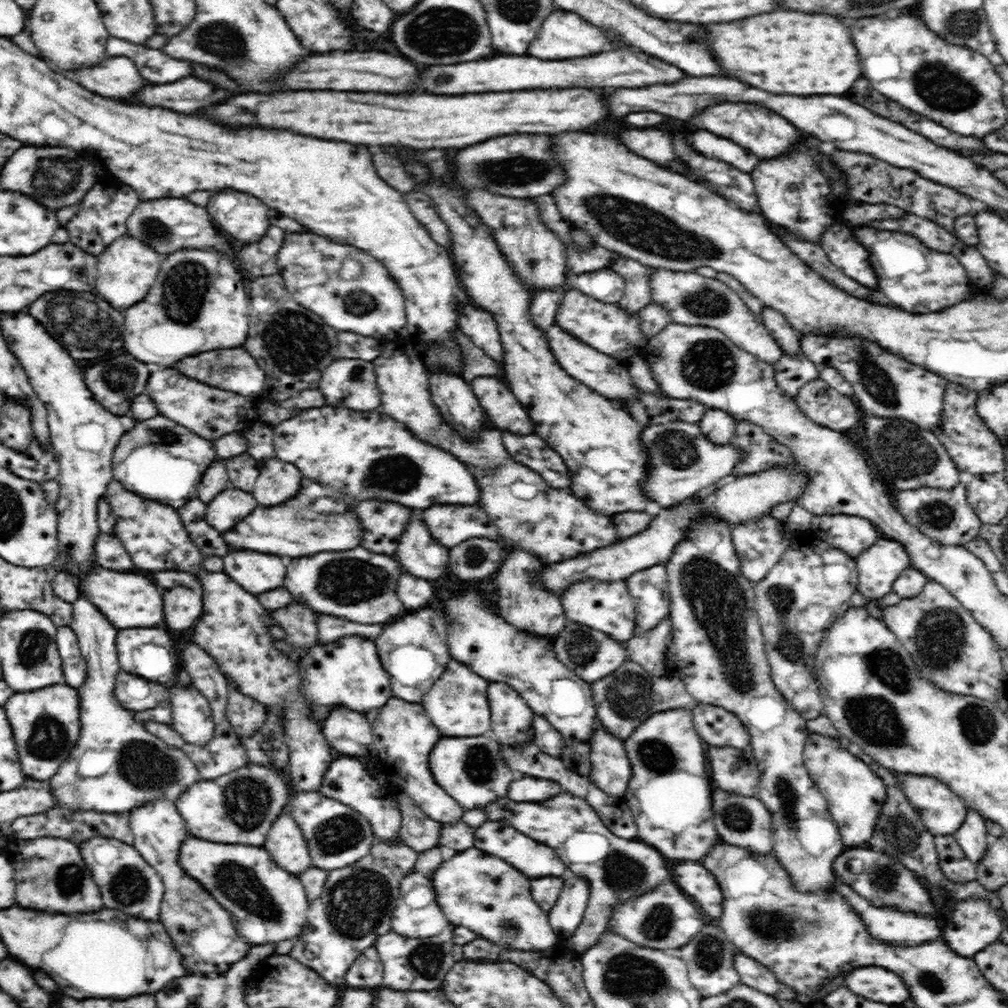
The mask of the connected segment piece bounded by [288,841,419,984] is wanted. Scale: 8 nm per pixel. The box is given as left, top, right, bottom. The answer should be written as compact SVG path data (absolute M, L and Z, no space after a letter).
M376 841L369 856L350 866L329 871L320 898L309 902L306 924L288 955L314 968L330 984L342 982L344 972L354 960L370 948L378 936L391 932L401 880L414 867L418 856L404 841L398 846Z

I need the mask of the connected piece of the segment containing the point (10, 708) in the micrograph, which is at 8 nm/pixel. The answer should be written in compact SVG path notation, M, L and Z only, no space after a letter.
M53 684L34 692L18 692L14 694L6 704L6 714L8 720L12 724L14 731L14 740L18 746L17 751L22 771L24 771L29 779L36 781L48 781L52 776L57 775L58 768L62 766L66 758L70 756L70 752L78 744L81 738L81 693L79 688L73 685Z

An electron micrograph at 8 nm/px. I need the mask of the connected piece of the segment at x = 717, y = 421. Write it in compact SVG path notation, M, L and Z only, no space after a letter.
M710 409L699 420L698 425L702 430L702 435L715 446L729 444L735 434L735 424L737 419L731 414L718 409Z

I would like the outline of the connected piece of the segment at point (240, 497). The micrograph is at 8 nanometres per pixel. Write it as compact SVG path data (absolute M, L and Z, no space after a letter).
M229 486L206 503L206 522L216 530L232 530L254 508L259 508L252 493Z

